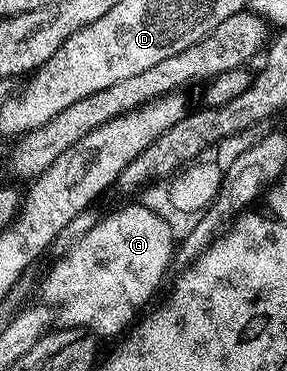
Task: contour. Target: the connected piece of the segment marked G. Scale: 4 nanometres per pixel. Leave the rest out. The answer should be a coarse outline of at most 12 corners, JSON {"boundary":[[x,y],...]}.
{"boundary":[[149,207],[92,223],[43,298],[63,322],[123,336],[173,263]]}

